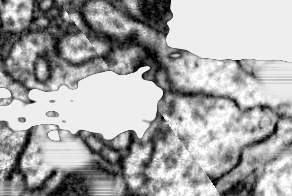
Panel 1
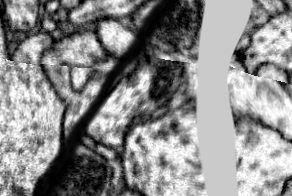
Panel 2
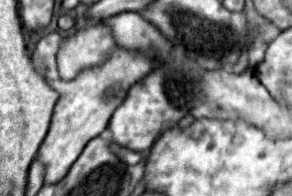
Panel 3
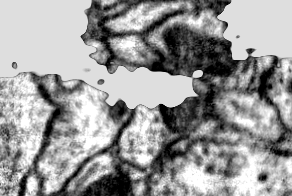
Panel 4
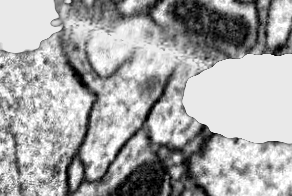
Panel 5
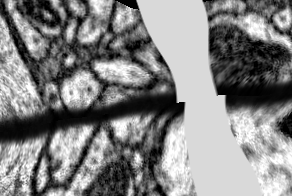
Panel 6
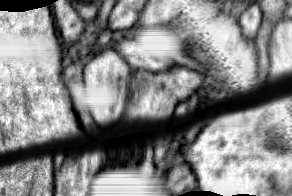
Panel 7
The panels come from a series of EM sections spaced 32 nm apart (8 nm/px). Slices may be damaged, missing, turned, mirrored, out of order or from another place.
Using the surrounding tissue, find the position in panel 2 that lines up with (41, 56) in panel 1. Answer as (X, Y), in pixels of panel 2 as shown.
(47, 58)

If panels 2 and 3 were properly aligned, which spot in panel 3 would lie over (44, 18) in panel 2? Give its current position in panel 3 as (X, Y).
(60, 16)

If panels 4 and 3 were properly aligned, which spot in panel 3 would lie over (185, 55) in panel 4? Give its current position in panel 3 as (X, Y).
(182, 31)

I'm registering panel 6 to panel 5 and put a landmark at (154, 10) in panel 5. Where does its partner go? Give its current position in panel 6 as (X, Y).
(145, 55)

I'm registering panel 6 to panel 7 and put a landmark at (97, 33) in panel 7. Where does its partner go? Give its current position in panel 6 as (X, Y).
(64, 50)

